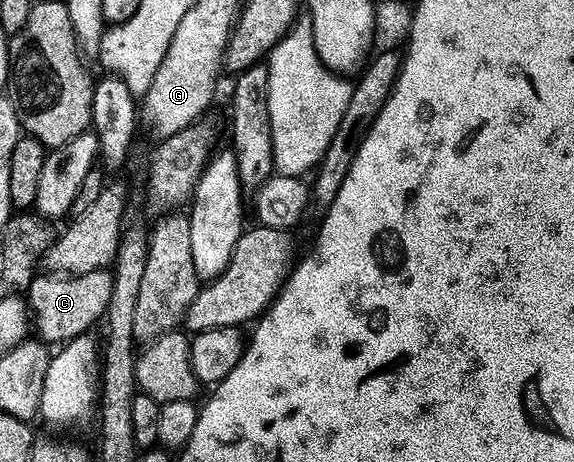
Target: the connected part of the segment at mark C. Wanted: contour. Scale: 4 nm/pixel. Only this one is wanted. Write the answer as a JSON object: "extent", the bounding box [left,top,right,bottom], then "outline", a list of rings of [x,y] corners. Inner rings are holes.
{"extent":[26,269,113,345],"outline":[[[106,269],[80,275],[42,273],[32,279],[26,292],[26,302],[34,316],[37,336],[48,345],[63,344],[87,334],[98,319],[105,316],[113,289],[113,274]],[[45,275],[45,276],[44,276]]]}

